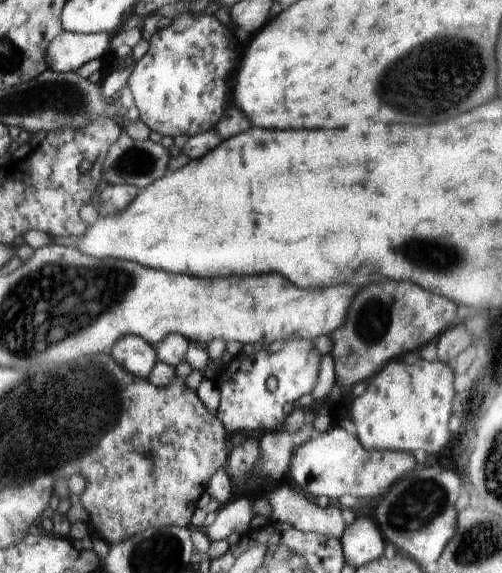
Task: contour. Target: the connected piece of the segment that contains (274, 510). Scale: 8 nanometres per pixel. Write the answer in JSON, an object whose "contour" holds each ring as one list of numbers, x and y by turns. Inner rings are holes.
{"contour":[[289,483,278,485,262,499,269,502,272,518,278,522,290,524,296,530,332,536,336,540,340,540,346,530,347,525,342,519,341,507,338,508,338,505,334,504,328,508,322,508]]}

